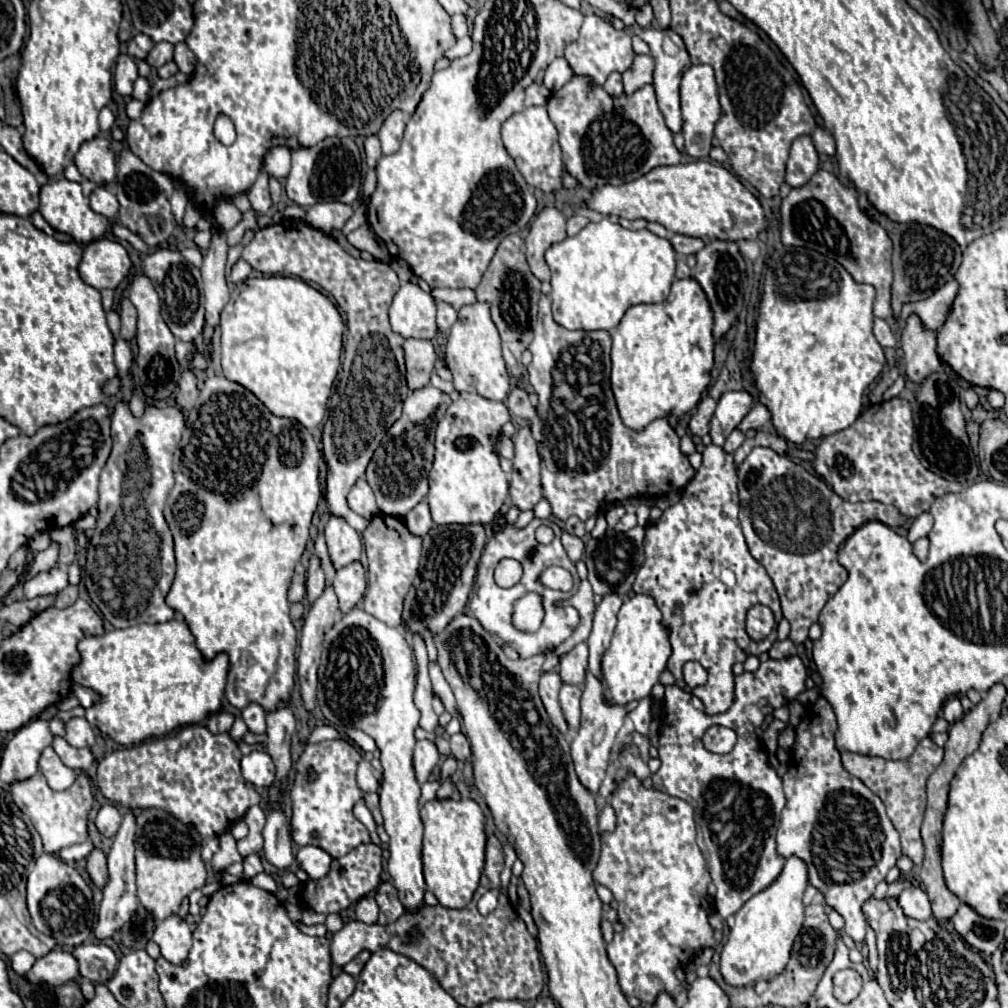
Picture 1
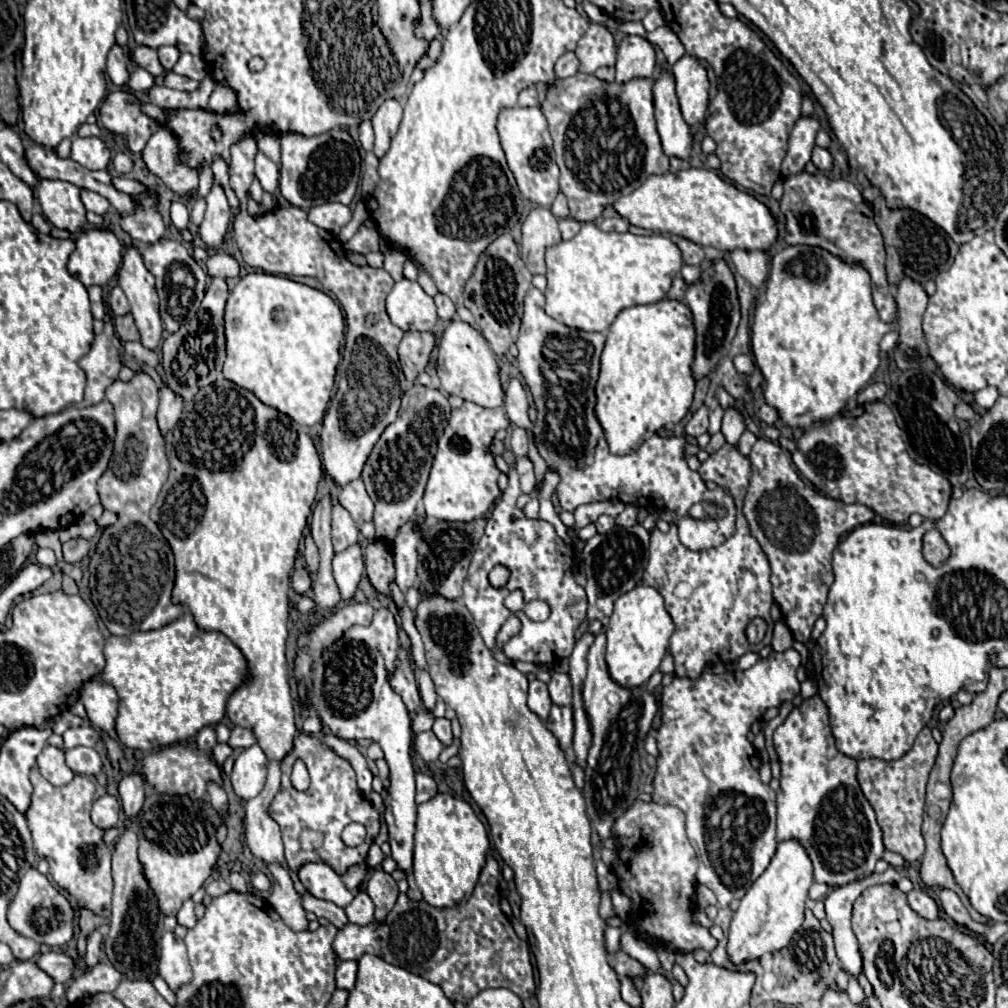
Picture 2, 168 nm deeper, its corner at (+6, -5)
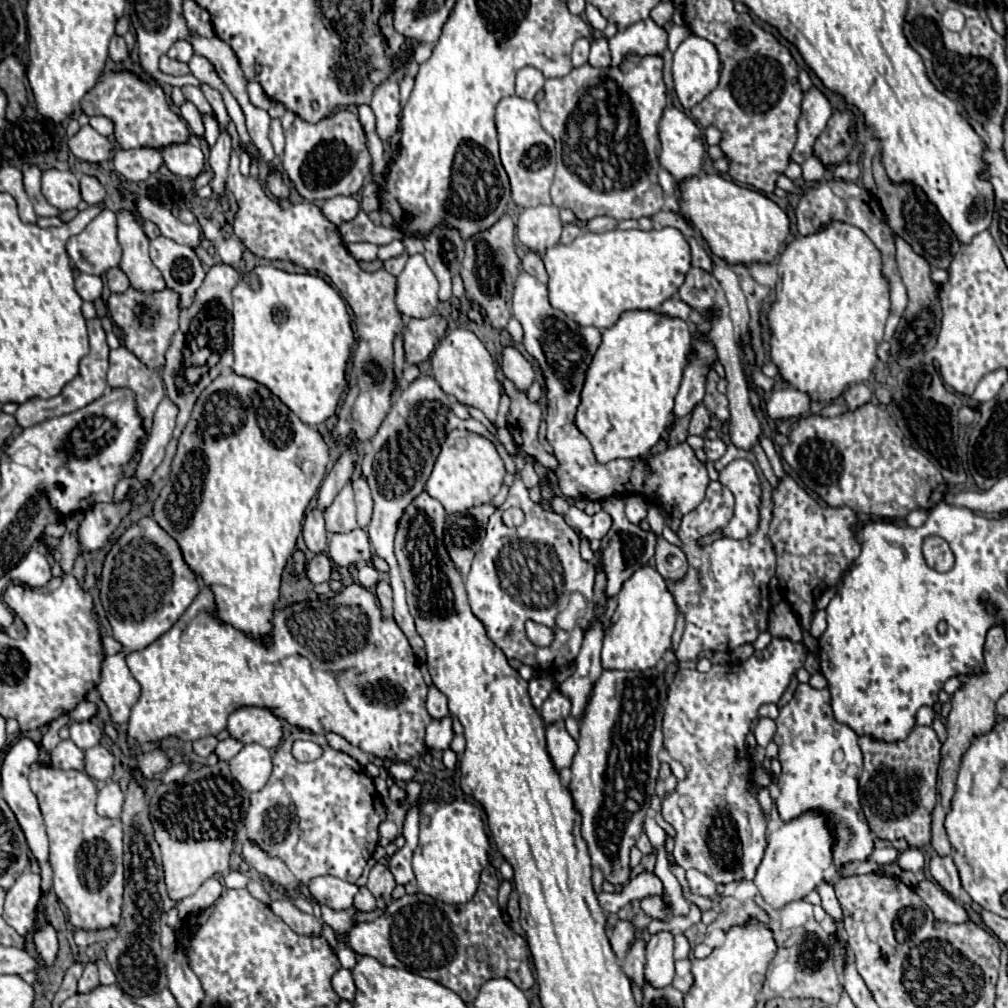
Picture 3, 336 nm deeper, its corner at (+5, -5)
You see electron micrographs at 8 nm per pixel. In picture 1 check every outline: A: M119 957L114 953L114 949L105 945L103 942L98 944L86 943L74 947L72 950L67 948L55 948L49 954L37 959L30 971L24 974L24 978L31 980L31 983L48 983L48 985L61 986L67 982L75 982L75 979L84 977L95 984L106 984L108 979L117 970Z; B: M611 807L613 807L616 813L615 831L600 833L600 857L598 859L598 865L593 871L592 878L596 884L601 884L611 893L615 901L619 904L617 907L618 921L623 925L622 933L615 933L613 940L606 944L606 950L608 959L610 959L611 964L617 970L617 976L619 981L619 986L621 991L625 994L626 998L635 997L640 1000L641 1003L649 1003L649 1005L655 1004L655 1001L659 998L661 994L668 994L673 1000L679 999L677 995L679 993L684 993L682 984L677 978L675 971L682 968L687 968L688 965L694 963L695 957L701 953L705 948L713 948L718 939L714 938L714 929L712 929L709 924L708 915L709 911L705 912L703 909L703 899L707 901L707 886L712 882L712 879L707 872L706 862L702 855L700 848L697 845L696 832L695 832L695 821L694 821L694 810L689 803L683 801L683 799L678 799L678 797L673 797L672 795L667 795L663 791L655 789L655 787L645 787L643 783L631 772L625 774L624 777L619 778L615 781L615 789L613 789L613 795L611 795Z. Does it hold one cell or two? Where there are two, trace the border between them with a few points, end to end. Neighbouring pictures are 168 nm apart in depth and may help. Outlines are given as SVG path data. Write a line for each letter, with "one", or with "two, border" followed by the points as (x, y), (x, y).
A: two, border (72, 950), (72, 955), (78, 962), (78, 972), (81, 976)
B: one

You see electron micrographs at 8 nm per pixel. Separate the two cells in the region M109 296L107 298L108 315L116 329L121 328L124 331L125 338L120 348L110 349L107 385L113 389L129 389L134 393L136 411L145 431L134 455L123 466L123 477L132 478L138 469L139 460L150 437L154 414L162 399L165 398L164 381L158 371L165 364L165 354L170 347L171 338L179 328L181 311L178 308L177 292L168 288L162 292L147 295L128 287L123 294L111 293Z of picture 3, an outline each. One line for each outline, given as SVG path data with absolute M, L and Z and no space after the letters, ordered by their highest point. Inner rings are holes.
M128 287L123 294L109 295L107 298L108 315L116 329L121 328L125 333L123 346L132 352L142 364L151 370L160 370L165 364L165 354L170 347L172 336L179 328L178 294L166 288L162 292L140 293L137 289Z
M123 344L120 348L114 350L110 349L109 362L107 385L113 389L129 389L134 393L136 411L142 423L142 428L144 428L145 431L145 434L142 435L142 438L138 442L134 455L132 455L132 458L123 466L123 477L132 478L132 476L135 475L136 469L138 469L139 460L141 460L142 452L144 452L146 442L148 437L150 437L154 414L162 399L165 398L164 381L162 381L158 370L153 371L151 368L147 368L147 366L142 364Z

